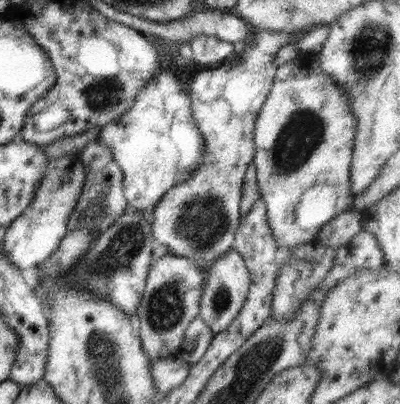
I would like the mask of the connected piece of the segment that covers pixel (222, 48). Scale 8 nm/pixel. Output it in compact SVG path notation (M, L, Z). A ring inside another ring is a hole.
M204 33L194 36L190 45L195 66L198 68L225 61L234 53L233 45L230 42L211 35L204 35Z

